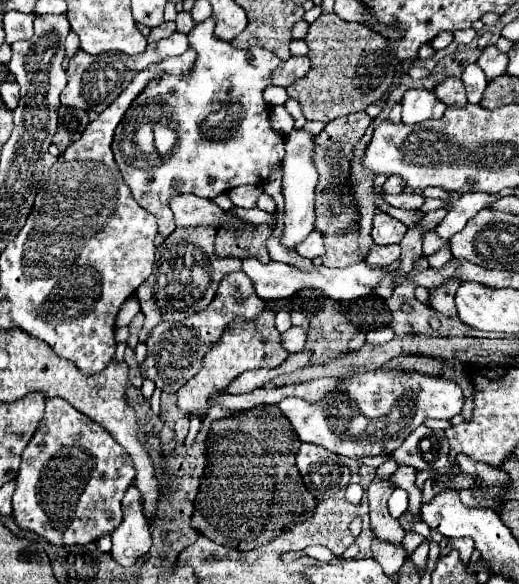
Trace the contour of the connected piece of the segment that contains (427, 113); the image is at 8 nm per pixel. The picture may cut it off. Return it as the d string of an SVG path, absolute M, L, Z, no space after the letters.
M408 90L402 98L404 124L416 124L428 118L442 118L444 112L444 102L440 102L432 90Z

